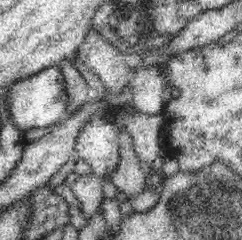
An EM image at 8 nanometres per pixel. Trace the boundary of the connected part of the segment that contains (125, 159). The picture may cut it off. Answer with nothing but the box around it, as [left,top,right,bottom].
[111,126,150,198]

